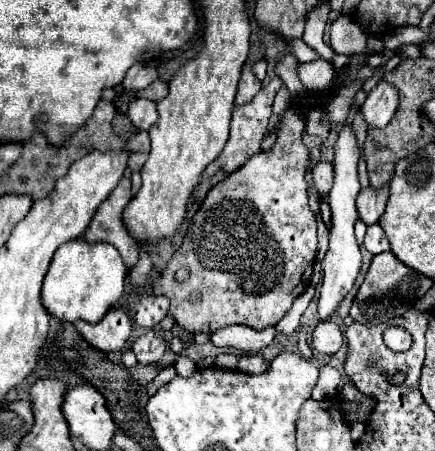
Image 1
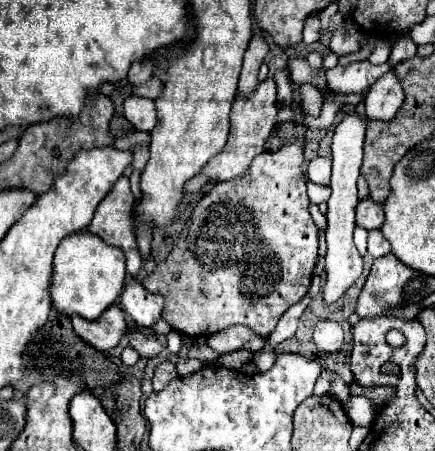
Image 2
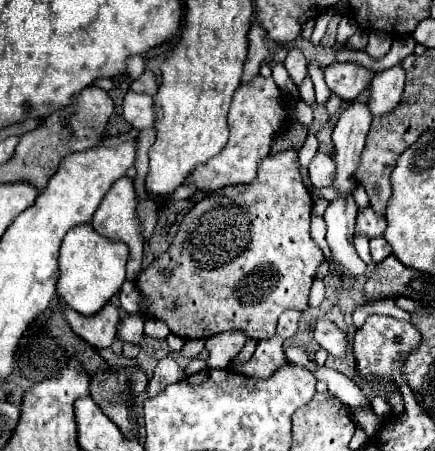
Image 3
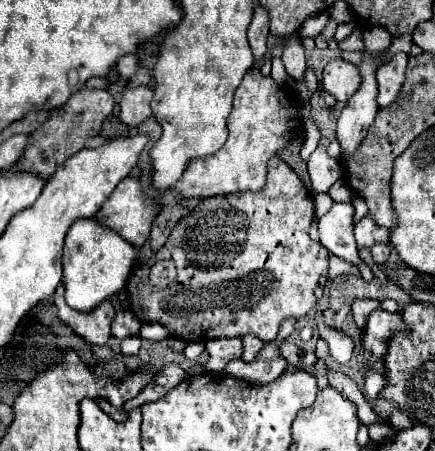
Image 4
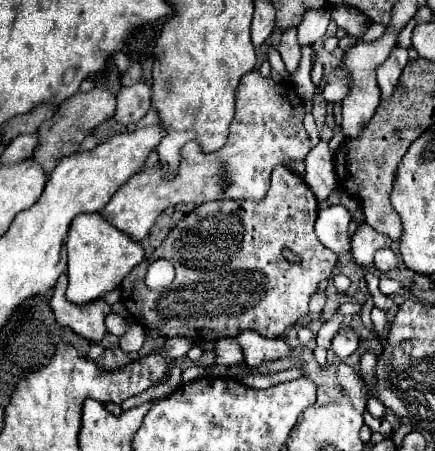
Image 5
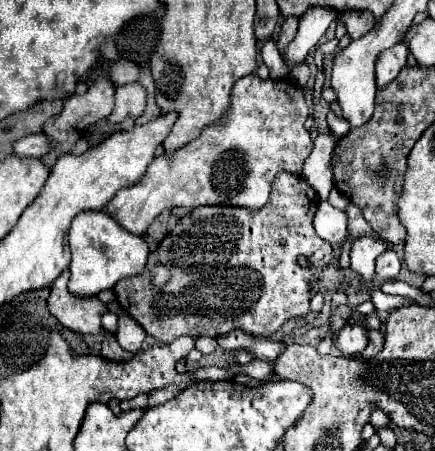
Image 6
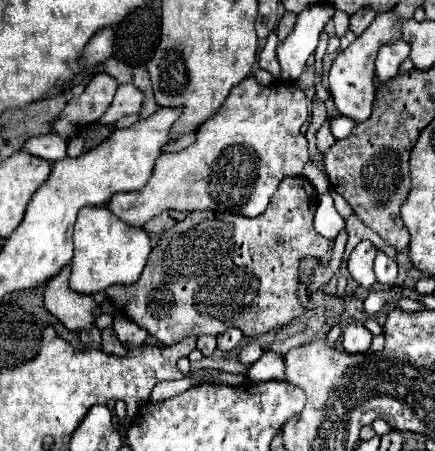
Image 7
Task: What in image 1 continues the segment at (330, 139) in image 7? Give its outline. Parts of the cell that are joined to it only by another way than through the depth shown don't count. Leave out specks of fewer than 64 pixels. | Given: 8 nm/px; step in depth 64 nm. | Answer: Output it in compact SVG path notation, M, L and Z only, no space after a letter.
M318 162L312 170L314 176L314 186L322 196L328 196L330 188L332 188L332 180L334 180L334 170L330 162Z

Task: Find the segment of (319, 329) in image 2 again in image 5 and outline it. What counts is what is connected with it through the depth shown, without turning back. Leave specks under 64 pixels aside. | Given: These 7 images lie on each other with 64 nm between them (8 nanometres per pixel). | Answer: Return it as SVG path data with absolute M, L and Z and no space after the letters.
M340 330L334 338L332 338L332 352L338 356L340 362L346 362L346 358L358 348L360 344L360 336L354 330Z

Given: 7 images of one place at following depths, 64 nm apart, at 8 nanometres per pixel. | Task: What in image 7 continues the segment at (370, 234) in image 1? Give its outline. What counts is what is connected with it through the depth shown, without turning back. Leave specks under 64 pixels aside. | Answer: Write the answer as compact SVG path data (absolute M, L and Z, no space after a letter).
M382 250L378 252L376 256L376 262L374 262L374 272L376 272L376 280L382 284L382 286L394 286L396 284L396 276L398 276L398 264L396 260L392 260L390 256L386 256Z

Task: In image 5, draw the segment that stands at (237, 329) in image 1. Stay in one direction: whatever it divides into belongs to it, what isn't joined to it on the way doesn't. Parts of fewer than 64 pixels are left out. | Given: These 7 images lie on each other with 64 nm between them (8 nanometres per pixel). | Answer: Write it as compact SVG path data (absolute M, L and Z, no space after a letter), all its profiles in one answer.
M228 338L220 340L218 350L216 350L216 360L218 360L218 366L230 366L230 364L244 362L240 344L234 338L232 340L228 340Z

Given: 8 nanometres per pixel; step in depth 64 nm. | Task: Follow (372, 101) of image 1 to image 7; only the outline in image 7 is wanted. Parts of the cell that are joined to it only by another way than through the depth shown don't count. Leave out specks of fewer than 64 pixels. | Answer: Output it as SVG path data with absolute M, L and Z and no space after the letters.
M394 40L392 44L386 44L378 50L376 58L376 76L380 82L388 82L394 78L400 70L400 64L408 58L408 44L404 40Z

